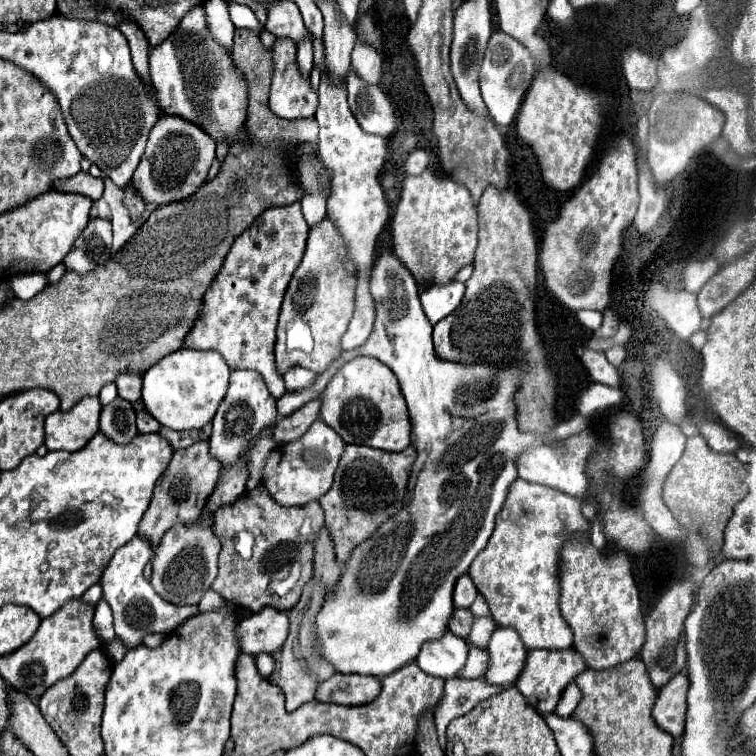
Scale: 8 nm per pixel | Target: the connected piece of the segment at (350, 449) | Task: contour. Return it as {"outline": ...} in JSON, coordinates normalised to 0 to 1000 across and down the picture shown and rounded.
{"outline":[[[459,589],[448,610],[440,644],[422,660],[430,676],[430,694],[443,716],[443,731],[451,745],[459,745],[464,726],[478,716],[491,710],[499,697],[504,697],[515,684],[530,676],[538,655],[538,639],[544,631],[546,610],[552,607],[552,594],[541,589],[536,597],[515,599],[493,591]]]}

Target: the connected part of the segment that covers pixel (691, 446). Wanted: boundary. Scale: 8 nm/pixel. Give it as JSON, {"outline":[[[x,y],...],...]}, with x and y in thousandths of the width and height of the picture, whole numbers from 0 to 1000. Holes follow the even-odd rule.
{"outline":[[[911,546],[909,554],[925,567],[927,578],[909,578],[901,607],[890,615],[877,639],[877,665],[885,671],[890,684],[909,700],[911,745],[933,747],[938,739],[948,737],[948,726],[954,726],[954,705],[970,679],[970,671],[988,655],[985,615],[975,610],[972,602],[967,602],[978,594],[978,583],[956,560],[935,554],[927,546]],[[946,597],[954,599],[951,612],[940,612],[940,599]]]}

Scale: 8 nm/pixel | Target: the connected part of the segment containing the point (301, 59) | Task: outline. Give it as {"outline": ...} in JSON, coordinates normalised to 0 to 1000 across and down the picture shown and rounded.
{"outline":[[[403,54],[393,62],[393,89],[396,89],[396,97],[401,97],[403,102],[414,91],[414,67],[411,67],[409,54]]]}

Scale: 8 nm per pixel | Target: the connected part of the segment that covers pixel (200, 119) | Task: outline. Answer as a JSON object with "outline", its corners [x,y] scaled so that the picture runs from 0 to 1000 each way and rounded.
{"outline":[[[255,7],[213,62],[197,65],[197,91],[216,149],[258,163],[271,171],[282,187],[298,189],[300,194],[327,189],[324,144],[329,142],[329,126],[324,102],[319,91],[308,86],[306,67],[290,60],[276,44],[271,7]]]}

